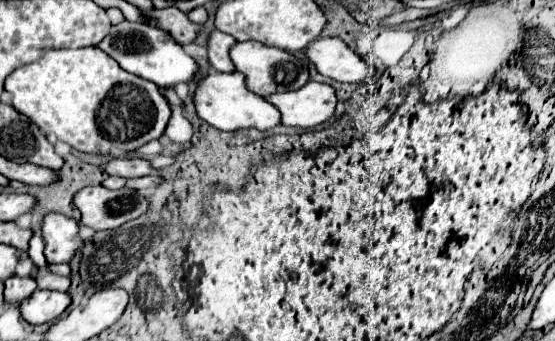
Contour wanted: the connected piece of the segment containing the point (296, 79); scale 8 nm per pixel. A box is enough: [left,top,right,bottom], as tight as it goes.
[230,41,308,97]

